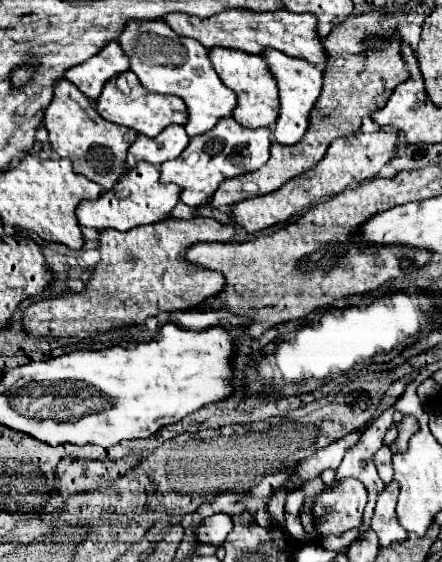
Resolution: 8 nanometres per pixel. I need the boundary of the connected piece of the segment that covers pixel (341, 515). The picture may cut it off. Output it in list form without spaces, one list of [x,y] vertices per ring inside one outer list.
[[[341,479],[335,487],[325,489],[319,497],[305,499],[305,503],[301,505],[299,519],[301,519],[303,527],[305,527],[305,531],[311,535],[311,539],[315,539],[315,535],[319,539],[323,539],[323,537],[327,537],[331,533],[341,535],[347,529],[359,527],[365,505],[367,505],[367,489],[363,487],[363,483],[359,483],[359,479]]]

